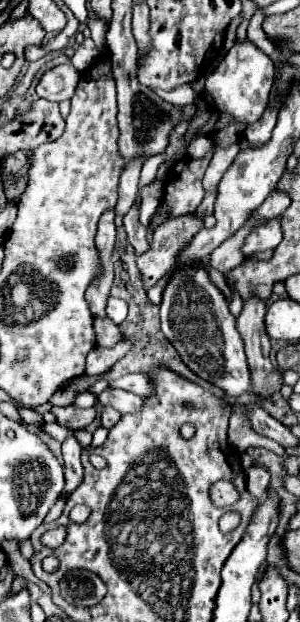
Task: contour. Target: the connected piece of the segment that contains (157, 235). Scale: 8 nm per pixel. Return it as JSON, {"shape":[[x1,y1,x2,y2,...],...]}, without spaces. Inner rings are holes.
{"shape":[[189,213,177,219,169,219,153,231,149,251,137,257,145,289,155,285,167,271,171,271,171,267,175,267,179,253,191,243,195,233,203,227,203,215]]}

